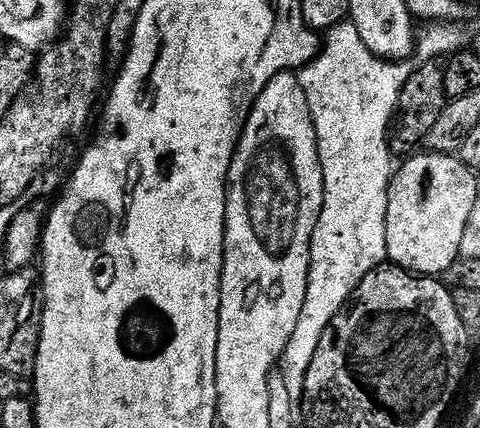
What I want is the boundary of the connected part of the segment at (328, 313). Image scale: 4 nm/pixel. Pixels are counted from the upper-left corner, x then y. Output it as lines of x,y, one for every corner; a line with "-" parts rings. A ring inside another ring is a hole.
341,23
325,34
314,60
297,74
312,111
312,123
316,127
320,163
324,171
324,207
310,240
310,270
308,291
304,295
304,311
300,311
300,323
296,323
296,331
292,331
292,339
280,362
288,396
296,407
301,406
304,379
308,375
308,367
312,367
312,355
316,355
316,347
320,347
320,339
324,339
324,331
332,319
336,319
339,311
346,308
359,283
387,260
386,220
388,191
392,180
390,127
394,110
398,107
398,96
404,83
408,83
411,72
409,64
381,61
372,55
372,51
364,47
364,39
360,39
360,31
356,31
354,24

